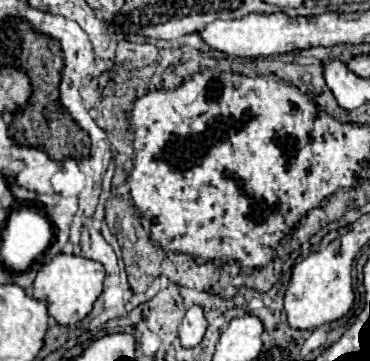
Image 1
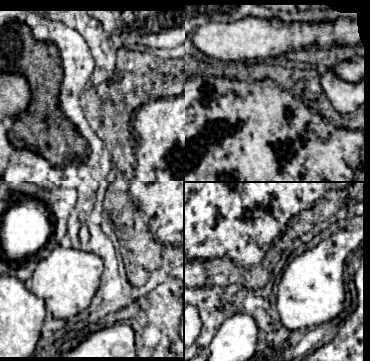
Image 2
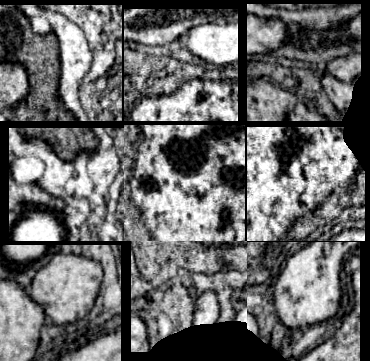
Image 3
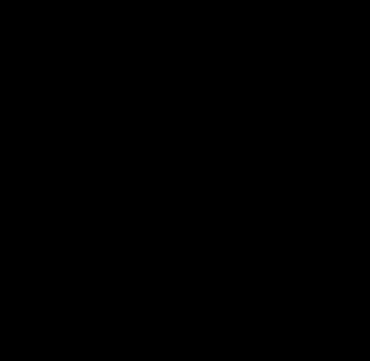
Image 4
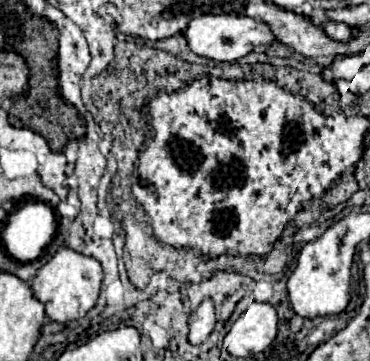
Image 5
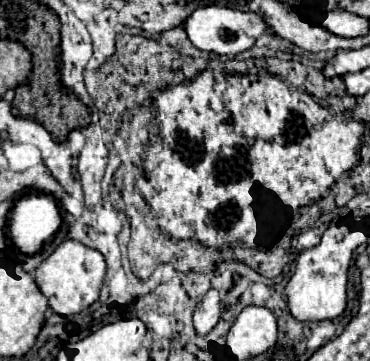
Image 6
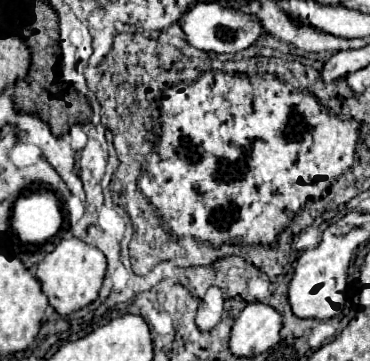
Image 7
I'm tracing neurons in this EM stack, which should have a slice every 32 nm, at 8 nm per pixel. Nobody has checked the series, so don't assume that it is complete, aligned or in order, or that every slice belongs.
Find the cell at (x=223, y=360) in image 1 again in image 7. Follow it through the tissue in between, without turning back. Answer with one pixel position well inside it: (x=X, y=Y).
(x=258, y=328)

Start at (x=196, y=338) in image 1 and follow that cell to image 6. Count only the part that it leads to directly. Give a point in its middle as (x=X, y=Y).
(x=207, y=315)

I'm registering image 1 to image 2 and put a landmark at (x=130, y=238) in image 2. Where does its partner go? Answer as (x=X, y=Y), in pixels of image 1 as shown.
(x=132, y=243)

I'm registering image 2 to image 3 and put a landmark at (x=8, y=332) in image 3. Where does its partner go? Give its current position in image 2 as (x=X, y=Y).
(x=9, y=323)

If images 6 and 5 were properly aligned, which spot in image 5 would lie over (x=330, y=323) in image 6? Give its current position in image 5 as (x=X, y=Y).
(x=333, y=317)

